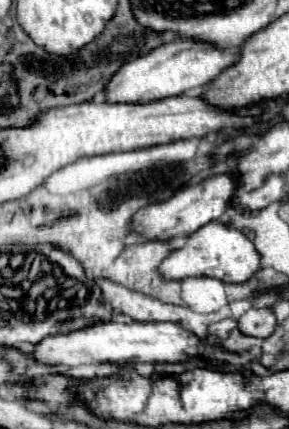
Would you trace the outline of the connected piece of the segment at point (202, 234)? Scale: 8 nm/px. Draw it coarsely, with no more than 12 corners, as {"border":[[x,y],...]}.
{"border":[[210,221],[160,265],[164,279],[246,283],[260,253],[238,229]]}

